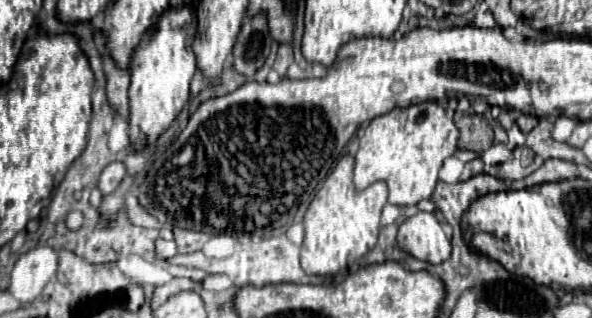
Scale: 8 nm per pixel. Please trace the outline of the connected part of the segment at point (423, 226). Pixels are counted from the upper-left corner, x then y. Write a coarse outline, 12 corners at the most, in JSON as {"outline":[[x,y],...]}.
{"outline":[[433,212],[399,226],[403,252],[429,264],[451,256],[451,242]]}

